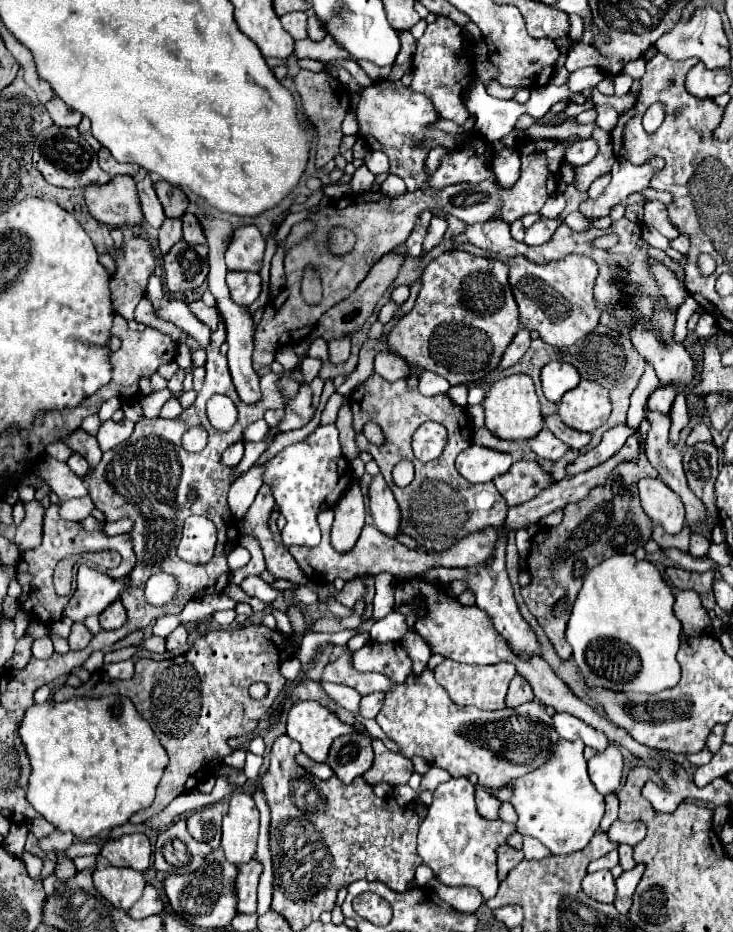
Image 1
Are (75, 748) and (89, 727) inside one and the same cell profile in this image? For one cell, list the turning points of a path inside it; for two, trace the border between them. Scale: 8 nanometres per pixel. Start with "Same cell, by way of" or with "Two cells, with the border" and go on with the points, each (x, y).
Same cell, by way of (83, 735)

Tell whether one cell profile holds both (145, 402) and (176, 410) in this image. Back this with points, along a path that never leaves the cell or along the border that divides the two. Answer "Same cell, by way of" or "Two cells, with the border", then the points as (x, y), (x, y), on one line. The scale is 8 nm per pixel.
Two cells, with the border (159, 417), (163, 405), (173, 398)

